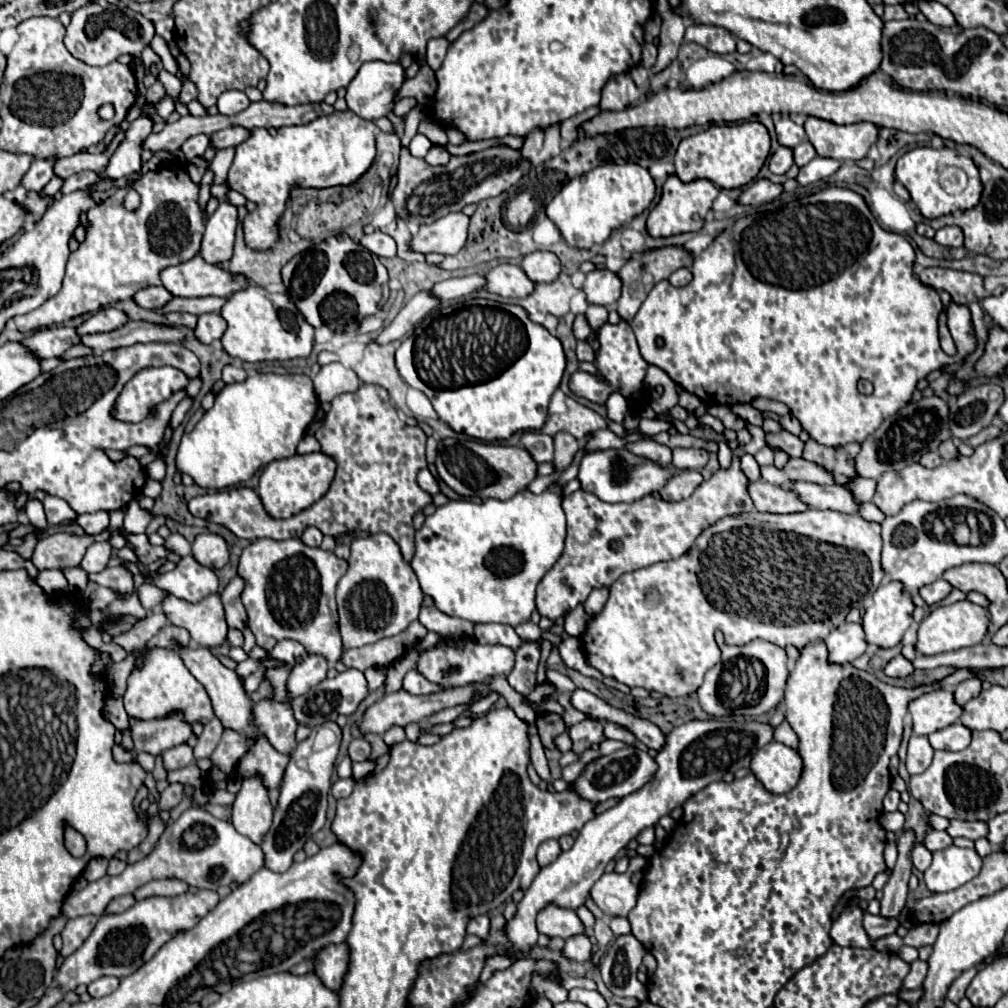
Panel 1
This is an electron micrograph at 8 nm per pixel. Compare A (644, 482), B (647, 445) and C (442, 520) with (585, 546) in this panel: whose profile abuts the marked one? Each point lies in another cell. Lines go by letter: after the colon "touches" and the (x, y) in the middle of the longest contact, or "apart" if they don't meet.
A: touches (617, 502)
B: apart
C: touches (559, 555)

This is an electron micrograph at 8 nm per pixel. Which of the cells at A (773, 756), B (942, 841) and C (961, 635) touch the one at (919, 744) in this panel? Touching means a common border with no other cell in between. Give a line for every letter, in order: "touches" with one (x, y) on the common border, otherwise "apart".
A: apart
B: apart
C: apart

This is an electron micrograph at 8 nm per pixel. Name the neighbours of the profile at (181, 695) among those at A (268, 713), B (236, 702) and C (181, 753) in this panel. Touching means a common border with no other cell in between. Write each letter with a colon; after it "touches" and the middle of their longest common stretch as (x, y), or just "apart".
A: apart
B: touches (197, 680)
C: apart

